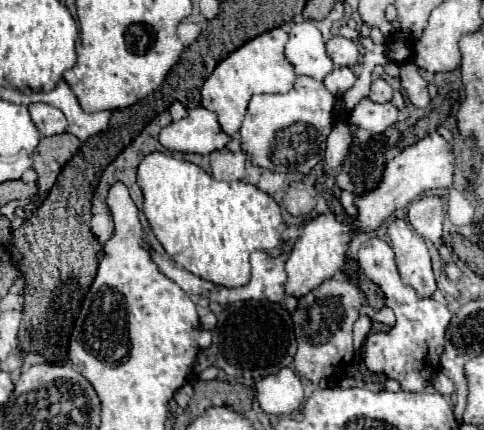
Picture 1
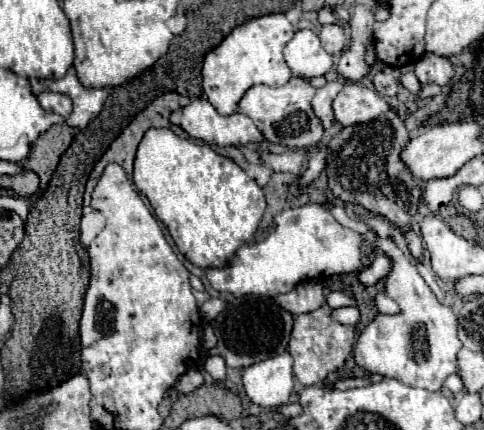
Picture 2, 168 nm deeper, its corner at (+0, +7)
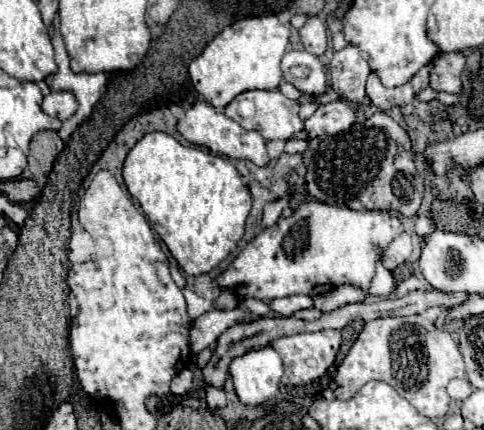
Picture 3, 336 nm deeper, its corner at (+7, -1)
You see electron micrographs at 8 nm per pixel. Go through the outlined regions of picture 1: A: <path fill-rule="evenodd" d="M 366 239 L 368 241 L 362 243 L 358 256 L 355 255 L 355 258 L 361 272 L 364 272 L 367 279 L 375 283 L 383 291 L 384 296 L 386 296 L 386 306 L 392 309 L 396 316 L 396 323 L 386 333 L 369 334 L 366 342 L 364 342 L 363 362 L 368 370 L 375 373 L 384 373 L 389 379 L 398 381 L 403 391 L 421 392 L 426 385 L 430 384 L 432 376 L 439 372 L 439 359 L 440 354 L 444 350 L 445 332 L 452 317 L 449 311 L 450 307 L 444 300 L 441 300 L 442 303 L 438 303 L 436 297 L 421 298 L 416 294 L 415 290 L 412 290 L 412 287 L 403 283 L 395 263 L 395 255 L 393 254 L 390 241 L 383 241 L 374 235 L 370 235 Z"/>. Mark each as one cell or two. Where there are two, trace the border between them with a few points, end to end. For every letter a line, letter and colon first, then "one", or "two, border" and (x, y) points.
A: one

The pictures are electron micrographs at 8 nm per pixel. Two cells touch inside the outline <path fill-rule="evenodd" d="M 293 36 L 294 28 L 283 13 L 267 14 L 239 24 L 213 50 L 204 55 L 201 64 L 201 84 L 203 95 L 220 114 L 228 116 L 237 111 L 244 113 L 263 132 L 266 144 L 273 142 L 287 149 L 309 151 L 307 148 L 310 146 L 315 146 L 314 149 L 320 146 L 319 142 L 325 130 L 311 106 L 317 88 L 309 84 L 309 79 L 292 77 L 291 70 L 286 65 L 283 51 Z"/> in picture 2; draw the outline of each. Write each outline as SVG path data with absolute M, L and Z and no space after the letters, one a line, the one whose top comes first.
M274 13L266 16L259 16L239 24L233 28L213 50L204 55L204 60L201 64L201 84L203 88L203 95L207 100L220 112L220 114L228 116L238 111L238 104L244 93L256 85L268 86L284 86L288 80L292 78L290 68L286 65L286 60L283 56L286 44L292 40L294 36L294 28L288 21L285 14Z
M292 77L284 86L256 85L244 93L238 104L238 111L252 119L257 128L263 132L266 144L273 142L287 149L309 151L307 148L318 148L325 130L314 114L311 106L317 88L309 84L309 79Z

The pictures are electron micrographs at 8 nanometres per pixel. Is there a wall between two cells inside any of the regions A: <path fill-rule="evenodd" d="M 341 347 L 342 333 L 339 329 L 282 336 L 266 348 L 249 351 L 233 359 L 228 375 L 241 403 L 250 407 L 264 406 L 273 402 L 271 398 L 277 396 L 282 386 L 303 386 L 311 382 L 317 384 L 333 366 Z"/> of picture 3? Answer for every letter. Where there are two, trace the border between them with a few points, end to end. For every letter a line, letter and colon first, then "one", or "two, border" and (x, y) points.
A: two, border (270, 344), (282, 361), (281, 386)

